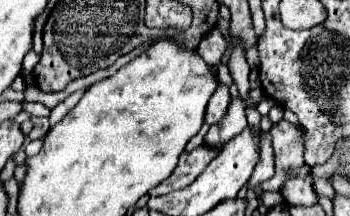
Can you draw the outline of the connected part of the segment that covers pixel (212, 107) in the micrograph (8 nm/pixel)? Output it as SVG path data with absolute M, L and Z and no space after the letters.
M220 84L220 88L212 94L212 100L208 102L208 112L206 112L206 124L218 124L224 114L228 112L228 106L232 102L232 96L228 92L228 86Z

